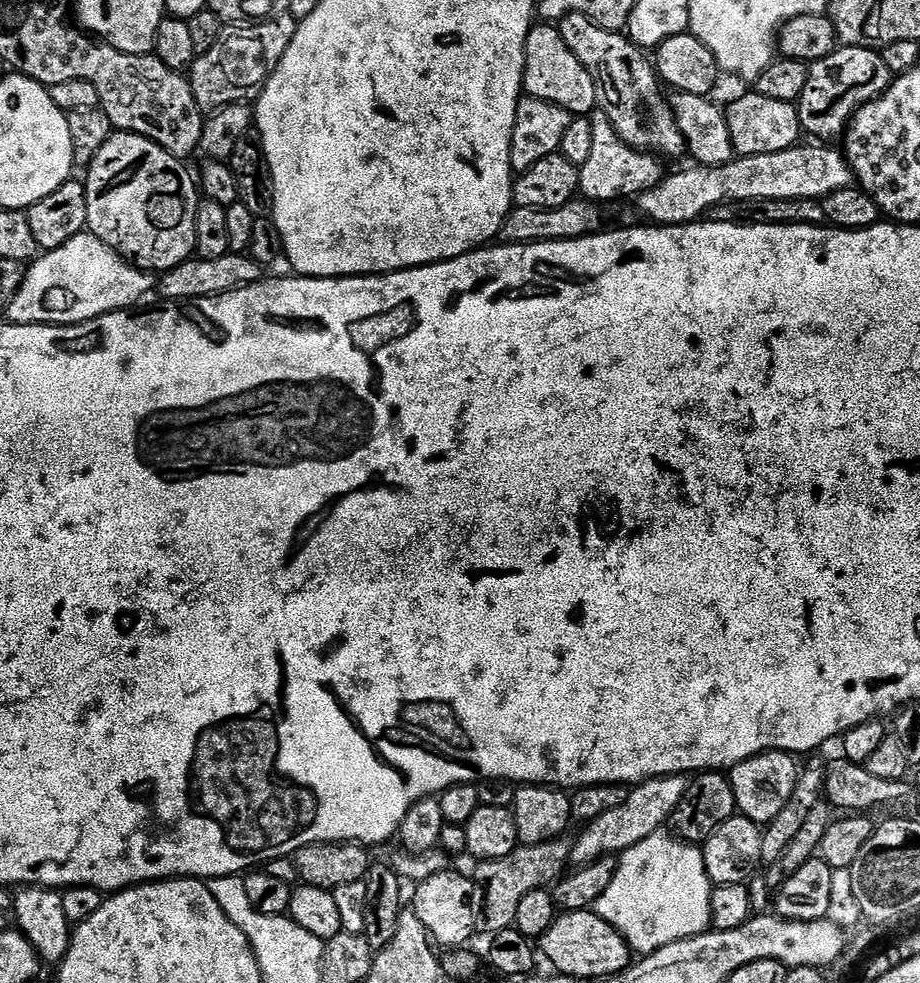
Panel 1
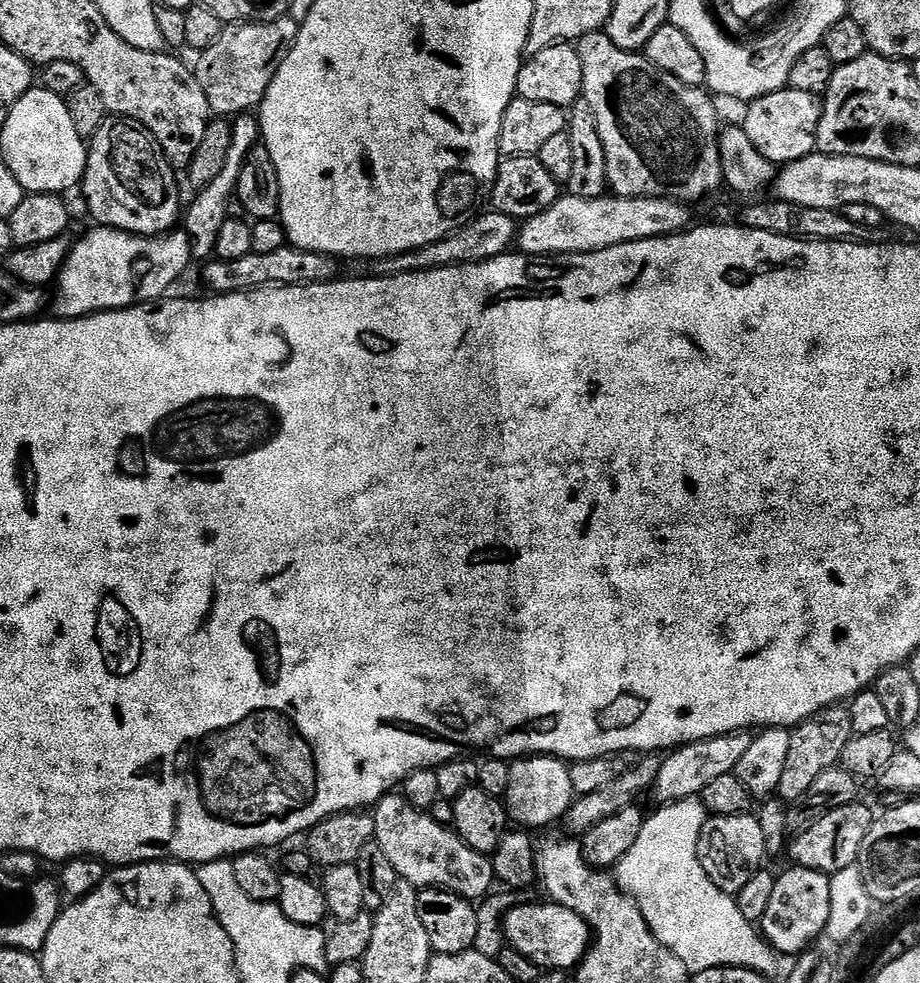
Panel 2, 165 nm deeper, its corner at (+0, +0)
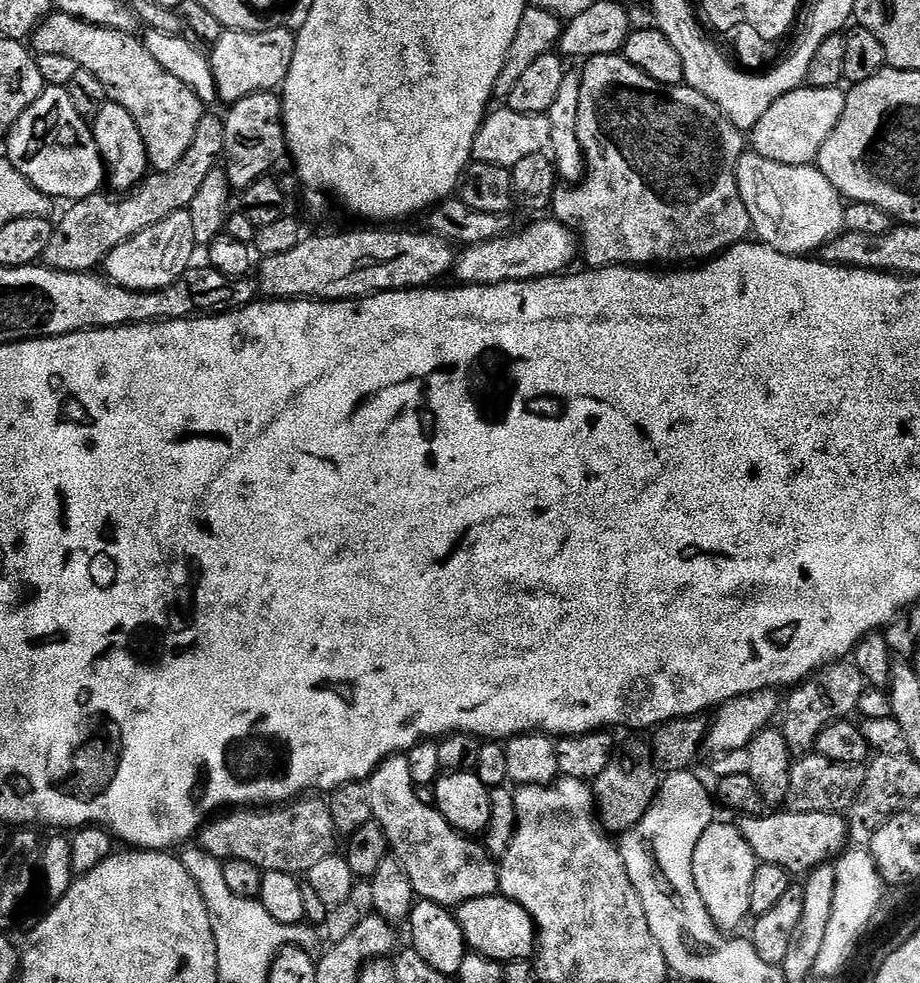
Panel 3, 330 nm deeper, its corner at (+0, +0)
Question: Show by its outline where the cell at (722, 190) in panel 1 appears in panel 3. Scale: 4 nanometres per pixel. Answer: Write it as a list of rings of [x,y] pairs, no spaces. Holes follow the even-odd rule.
[[[540,218],[537,224],[528,224],[521,232],[509,231],[503,236],[495,236],[481,244],[469,244],[456,257],[454,276],[461,285],[494,286],[504,284],[507,280],[530,280],[537,276],[554,276],[565,271],[564,268],[578,256],[578,240],[571,228],[559,224],[555,218]]]

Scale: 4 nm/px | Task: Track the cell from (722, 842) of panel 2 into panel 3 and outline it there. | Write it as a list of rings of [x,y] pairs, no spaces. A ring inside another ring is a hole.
[[[713,822],[706,830],[706,834],[702,834],[702,838],[698,838],[698,846],[694,846],[694,882],[698,886],[698,892],[702,894],[702,900],[706,902],[706,910],[719,928],[725,930],[736,930],[736,927],[743,922],[744,919],[749,919],[750,916],[750,886],[754,886],[754,870],[757,866],[756,851],[748,845],[748,839],[744,837],[743,831],[739,827],[736,828],[732,824],[720,824],[720,822]]]

